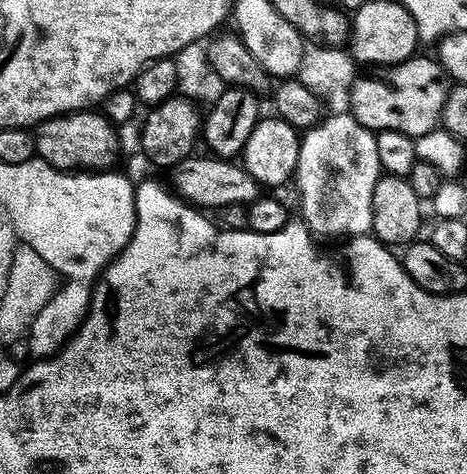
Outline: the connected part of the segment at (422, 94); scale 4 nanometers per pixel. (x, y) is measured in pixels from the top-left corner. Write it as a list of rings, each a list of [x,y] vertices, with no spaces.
[[[422,53],[406,59],[403,63],[395,63],[392,67],[376,70],[371,75],[360,74],[351,87],[350,113],[368,130],[396,131],[409,136],[424,135],[440,126],[441,109],[445,109],[445,99],[449,90],[449,78],[438,58],[426,59]]]

